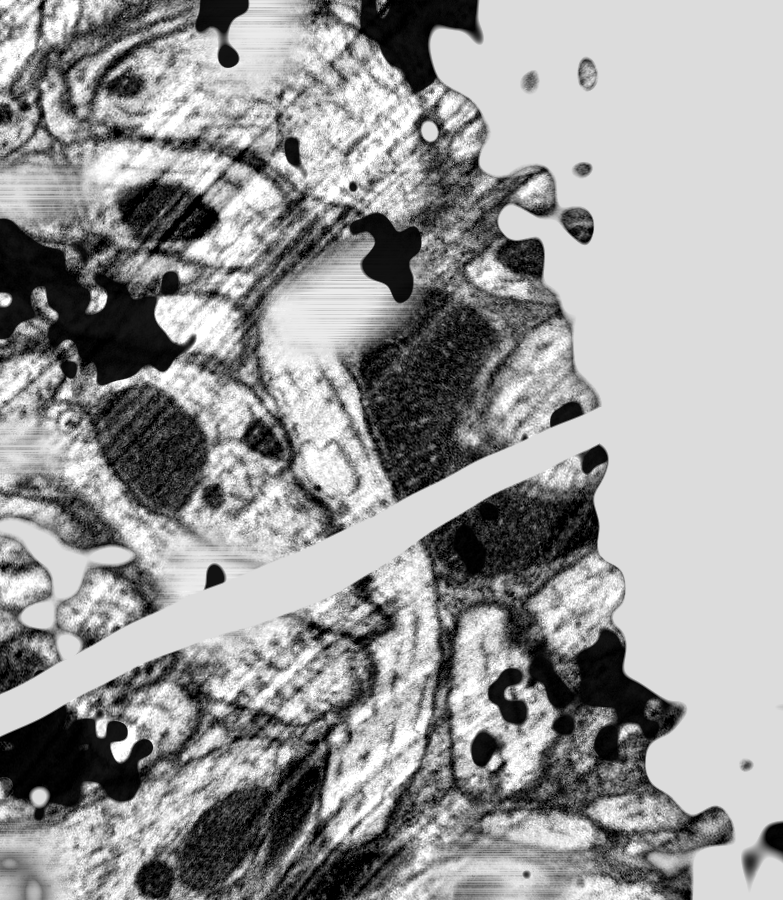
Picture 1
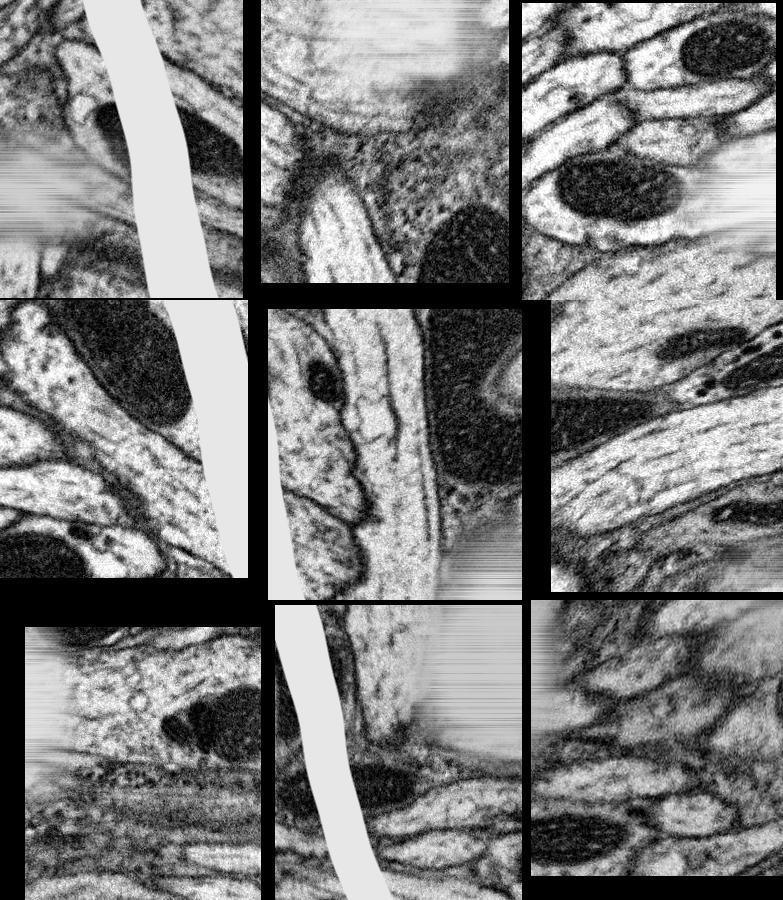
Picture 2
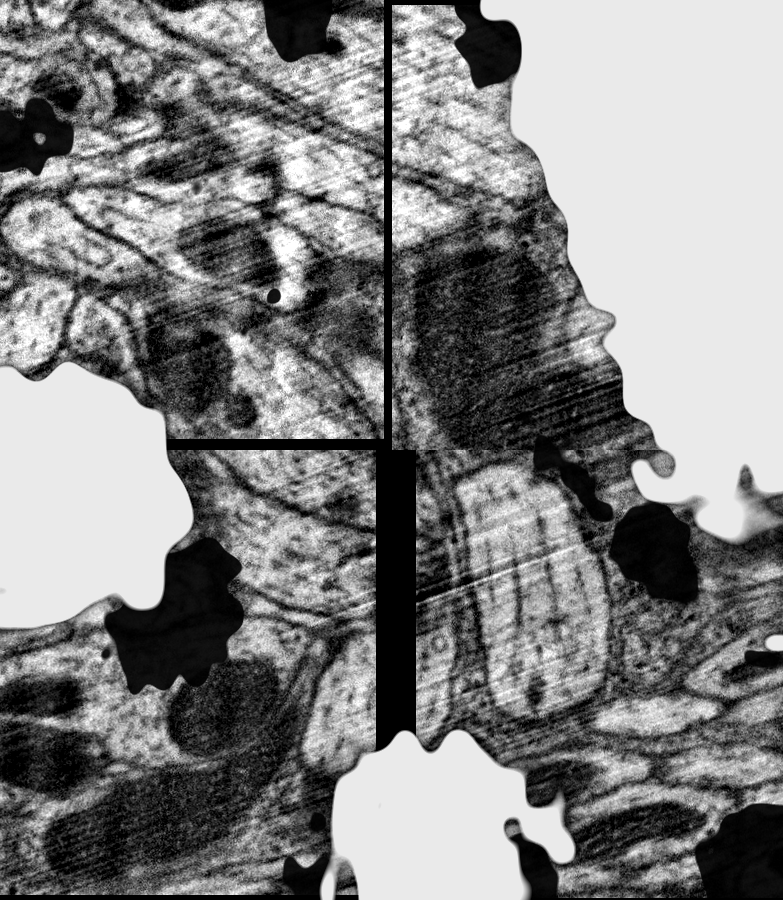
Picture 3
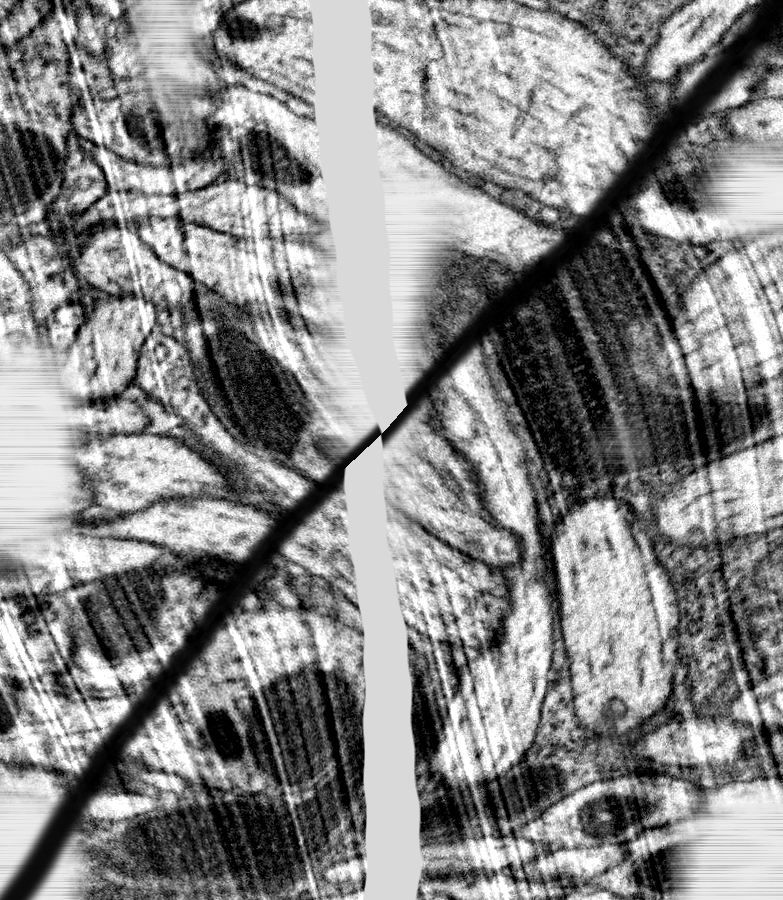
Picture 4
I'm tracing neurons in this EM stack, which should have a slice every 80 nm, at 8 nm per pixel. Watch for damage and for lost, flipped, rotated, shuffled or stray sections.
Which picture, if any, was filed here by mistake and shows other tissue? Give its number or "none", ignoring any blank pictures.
none

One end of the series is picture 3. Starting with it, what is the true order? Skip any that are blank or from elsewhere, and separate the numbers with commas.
3, 4, 1, 2

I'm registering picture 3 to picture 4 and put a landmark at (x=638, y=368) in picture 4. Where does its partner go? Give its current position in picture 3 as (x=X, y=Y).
(x=519, y=357)

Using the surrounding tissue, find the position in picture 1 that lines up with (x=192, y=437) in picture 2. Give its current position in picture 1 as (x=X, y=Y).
(x=202, y=513)

